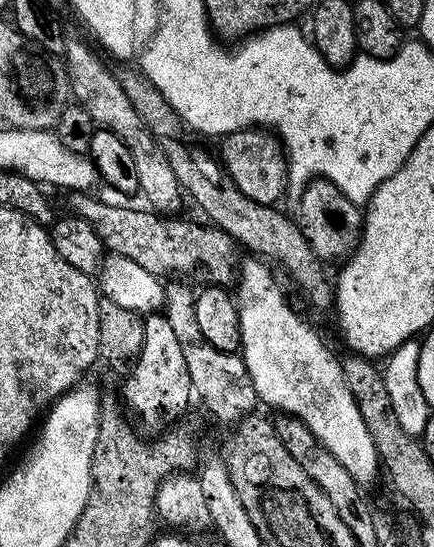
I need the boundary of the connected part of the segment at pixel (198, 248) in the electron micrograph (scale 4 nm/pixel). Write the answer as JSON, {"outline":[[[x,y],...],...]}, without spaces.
{"outline":[[[91,191],[68,192],[67,205],[71,208],[68,210],[74,216],[85,219],[93,227],[93,231],[97,231],[108,254],[125,255],[125,259],[133,259],[133,263],[145,267],[145,271],[160,279],[174,275],[179,279],[199,281],[203,285],[231,287],[236,284],[241,249],[224,229],[216,229],[210,223],[194,225],[191,221],[170,221],[167,217],[158,217],[143,209],[110,205],[109,202],[94,197],[95,195]]]}

